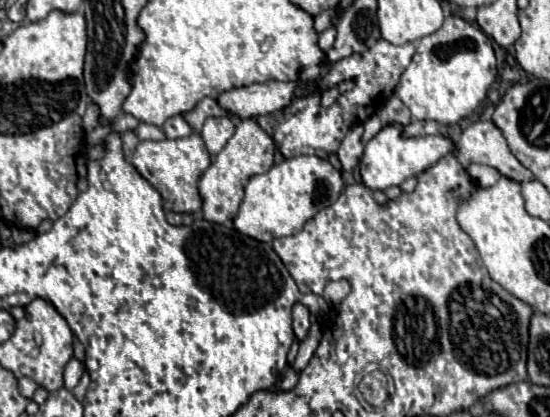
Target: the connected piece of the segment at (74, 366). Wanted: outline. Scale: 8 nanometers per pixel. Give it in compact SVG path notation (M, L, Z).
M73 357L73 359L67 363L67 367L65 367L65 387L67 387L67 389L73 389L73 387L79 383L81 375L83 375L83 363Z

